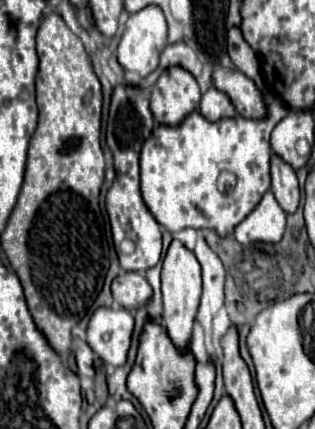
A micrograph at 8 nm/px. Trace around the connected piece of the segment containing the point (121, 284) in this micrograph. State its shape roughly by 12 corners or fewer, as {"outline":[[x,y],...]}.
{"outline":[[122,272],[112,282],[116,304],[138,310],[152,288],[138,272]]}

